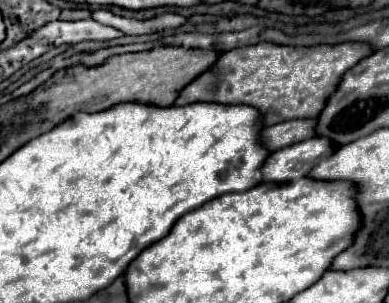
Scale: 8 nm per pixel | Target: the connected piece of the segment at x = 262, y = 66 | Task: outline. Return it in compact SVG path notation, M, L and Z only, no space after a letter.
M263 41L257 45L237 47L223 53L213 69L205 71L193 83L189 83L189 87L179 93L175 105L187 105L197 101L213 101L227 105L243 103L257 107L267 127L289 119L319 117L329 95L335 93L341 77L371 53L373 47L361 41L313 47L291 47Z

